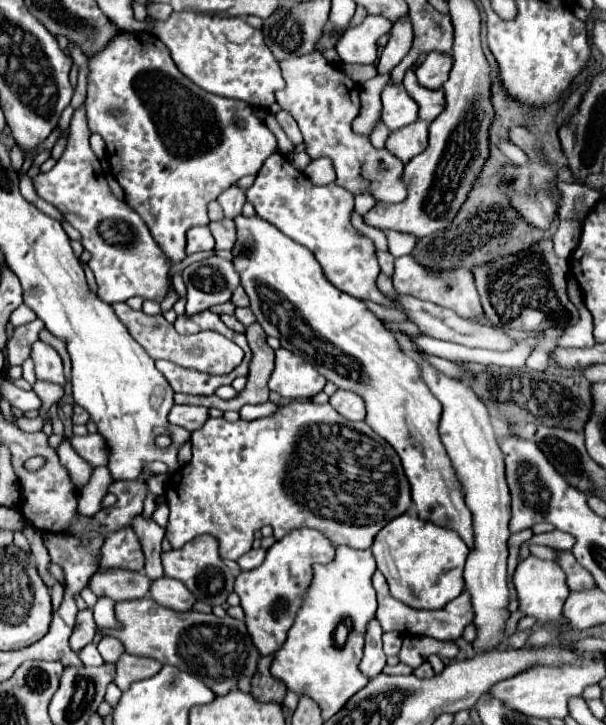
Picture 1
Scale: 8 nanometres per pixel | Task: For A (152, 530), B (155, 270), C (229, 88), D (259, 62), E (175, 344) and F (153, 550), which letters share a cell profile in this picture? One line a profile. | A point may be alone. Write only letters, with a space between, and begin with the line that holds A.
A F
B
C D
E

